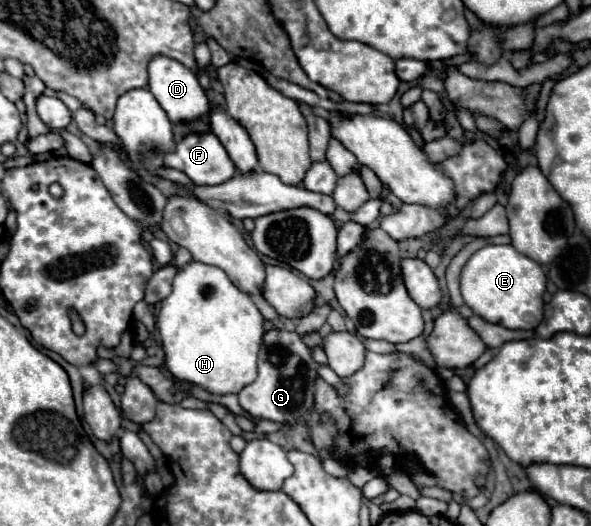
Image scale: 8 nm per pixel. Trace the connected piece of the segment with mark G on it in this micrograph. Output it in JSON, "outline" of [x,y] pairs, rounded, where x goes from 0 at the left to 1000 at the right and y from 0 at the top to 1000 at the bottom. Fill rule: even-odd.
{"outline":[[[460,625],[447,637],[447,652],[437,675],[437,717],[430,728],[416,732],[406,747],[406,774],[420,781],[430,797],[457,797],[481,808],[501,808],[511,789],[518,789],[531,770],[531,721],[535,686],[525,663],[514,656],[504,633]]]}

